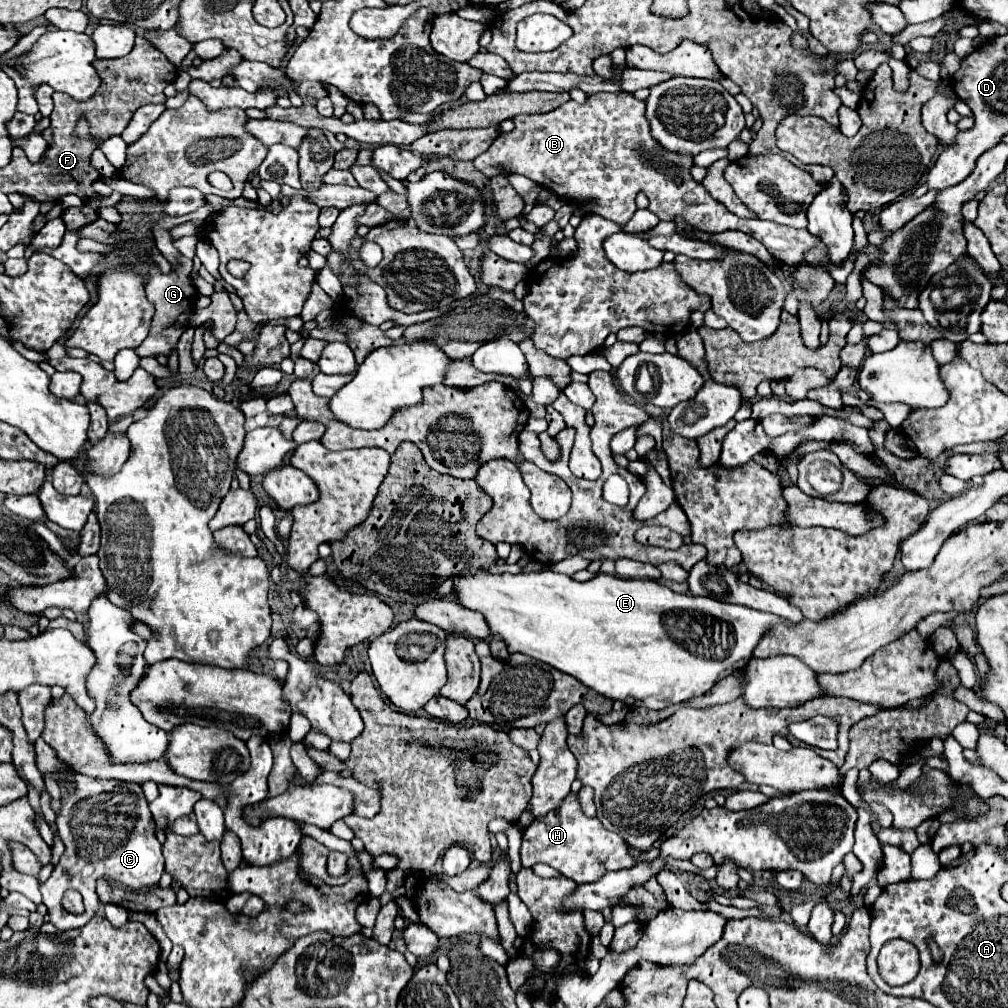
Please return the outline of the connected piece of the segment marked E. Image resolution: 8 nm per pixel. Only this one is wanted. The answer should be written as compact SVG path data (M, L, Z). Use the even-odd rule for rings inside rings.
M480 569L454 577L454 585L458 601L468 609L480 611L492 633L506 641L510 653L524 653L548 663L562 673L576 677L588 689L594 689L612 701L622 701L628 707L664 709L704 695L722 677L750 661L754 647L770 625L792 625L782 617L754 611L750 607L722 603L710 597L680 595L650 579L620 579L604 573L586 583L578 583L568 575L554 571L490 575Z

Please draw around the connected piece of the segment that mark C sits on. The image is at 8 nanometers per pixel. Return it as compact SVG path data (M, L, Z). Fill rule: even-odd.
M76 775L76 793L62 791L62 811L56 819L58 831L64 843L60 863L52 871L50 879L40 887L42 903L48 909L50 923L62 933L68 929L84 927L102 905L96 895L96 879L110 877L120 885L134 891L156 887L164 871L162 845L156 839L152 813L148 809L142 787L124 781L98 781L86 775ZM66 889L80 891L84 899L84 913L70 915L62 909L60 901Z

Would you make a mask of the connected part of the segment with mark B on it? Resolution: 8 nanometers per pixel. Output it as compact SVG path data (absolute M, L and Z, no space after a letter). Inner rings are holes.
M588 93L586 103L568 101L560 109L554 109L544 115L518 115L514 119L514 129L506 137L498 137L486 153L474 159L474 167L486 177L498 175L524 175L538 183L544 189L552 189L556 197L566 203L594 203L588 213L606 217L614 223L624 225L636 211L634 199L638 193L646 193L650 201L650 211L658 215L660 221L674 221L674 217L682 217L688 225L702 229L706 233L722 233L728 229L742 231L760 241L772 255L784 259L784 263L794 268L802 259L811 263L824 259L824 245L816 237L812 237L806 229L792 229L784 225L776 225L772 221L762 219L742 219L730 213L722 203L714 201L710 193L706 193L704 185L698 183L690 169L694 167L694 155L678 157L678 153L664 151L654 137L650 135L650 121L646 119L646 103L638 101L632 93ZM660 155L660 163L654 163L652 157Z

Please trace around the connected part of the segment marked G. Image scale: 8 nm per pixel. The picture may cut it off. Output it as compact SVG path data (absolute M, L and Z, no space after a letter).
M178 255L176 257L176 267L172 267L170 273L162 273L154 265L144 271L144 273L148 273L148 277L146 277L148 281L144 283L144 289L146 289L146 297L154 305L154 317L152 317L148 337L136 349L138 357L154 357L154 359L158 355L170 357L172 351L176 349L178 341L180 341L180 335L190 327L190 315L192 315L194 303L198 299L198 291L192 283L192 277L190 277L192 269L194 269L194 263L188 257Z

